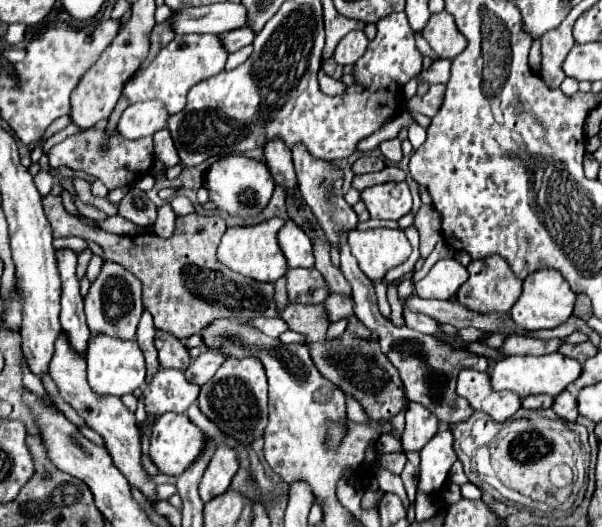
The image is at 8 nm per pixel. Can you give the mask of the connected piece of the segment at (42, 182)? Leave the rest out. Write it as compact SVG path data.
M43 153L41 159L39 159L39 173L33 177L33 181L35 181L41 195L47 195L53 187L53 177L51 177L49 171L51 171L51 167L47 163L47 153Z

